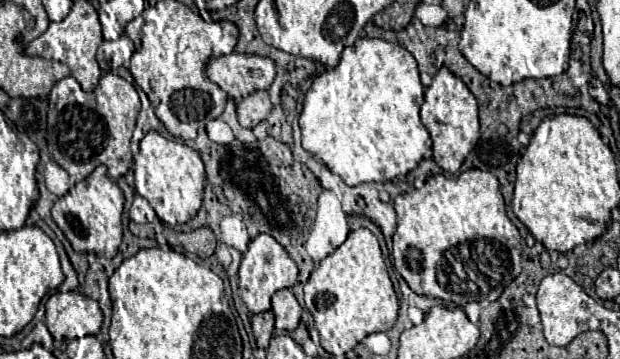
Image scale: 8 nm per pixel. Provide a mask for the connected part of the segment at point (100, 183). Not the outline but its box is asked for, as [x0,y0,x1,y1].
[52,166,124,258]

